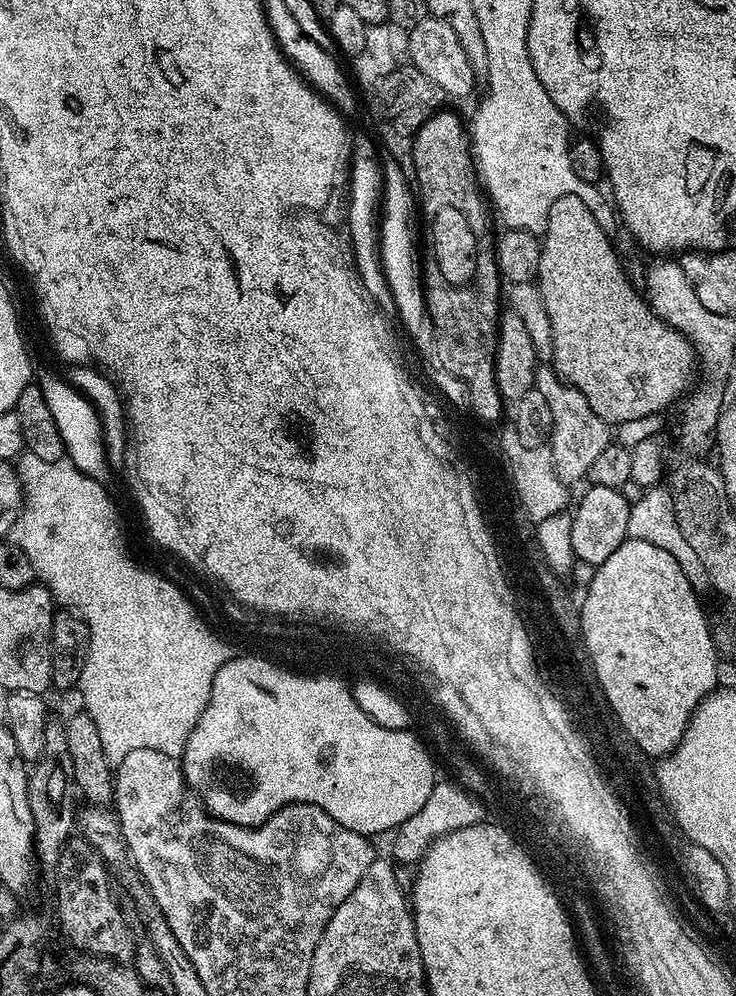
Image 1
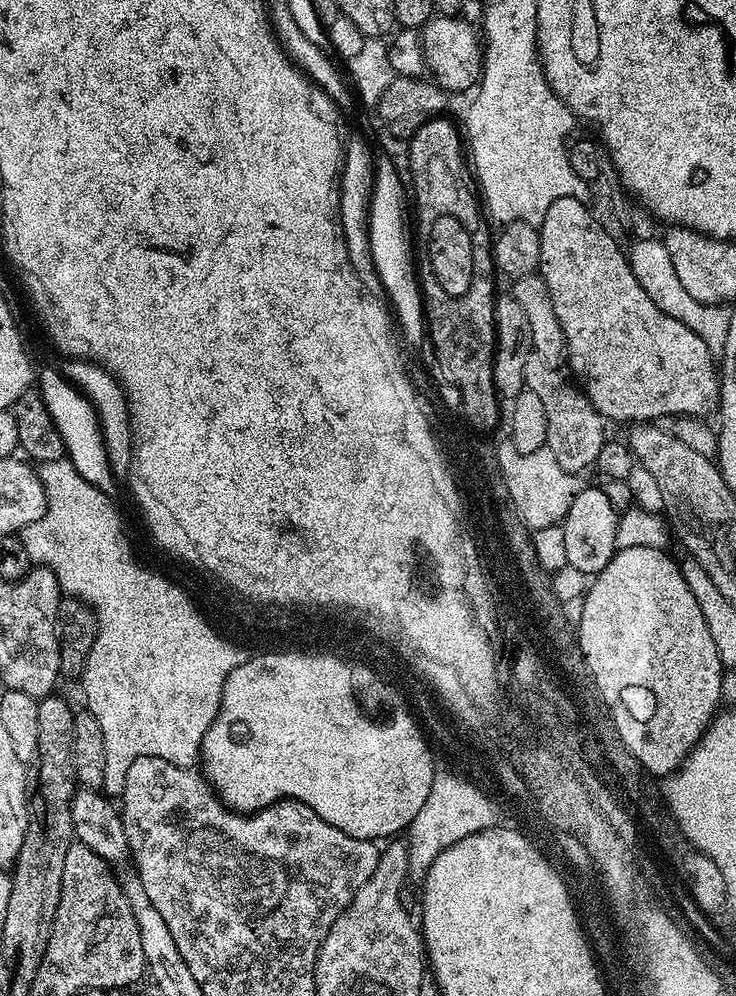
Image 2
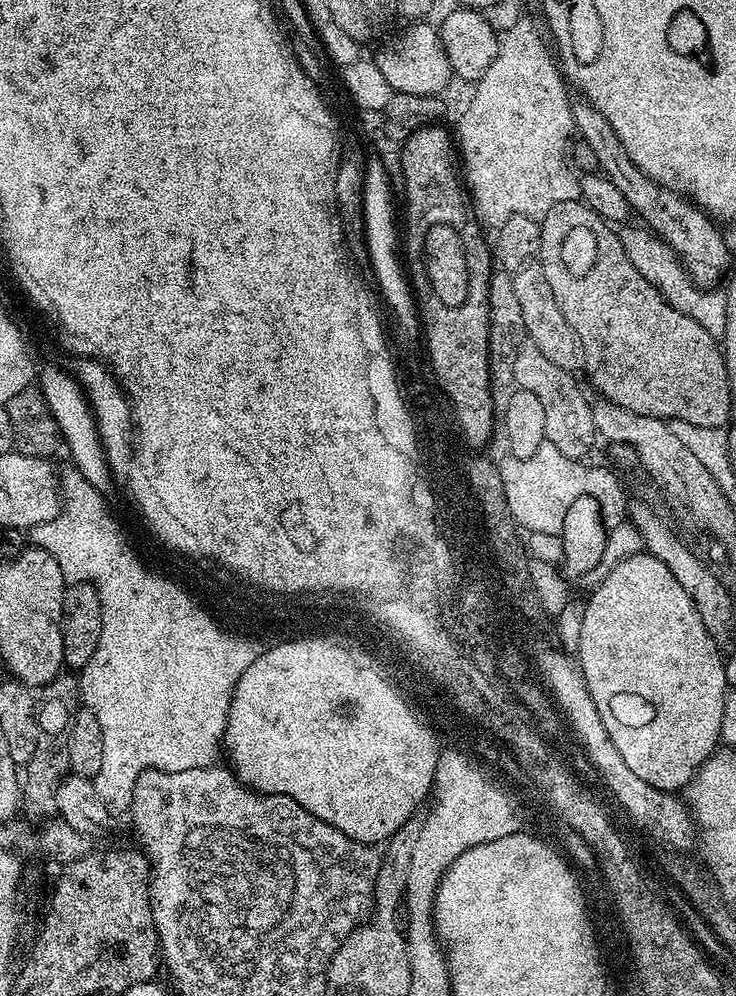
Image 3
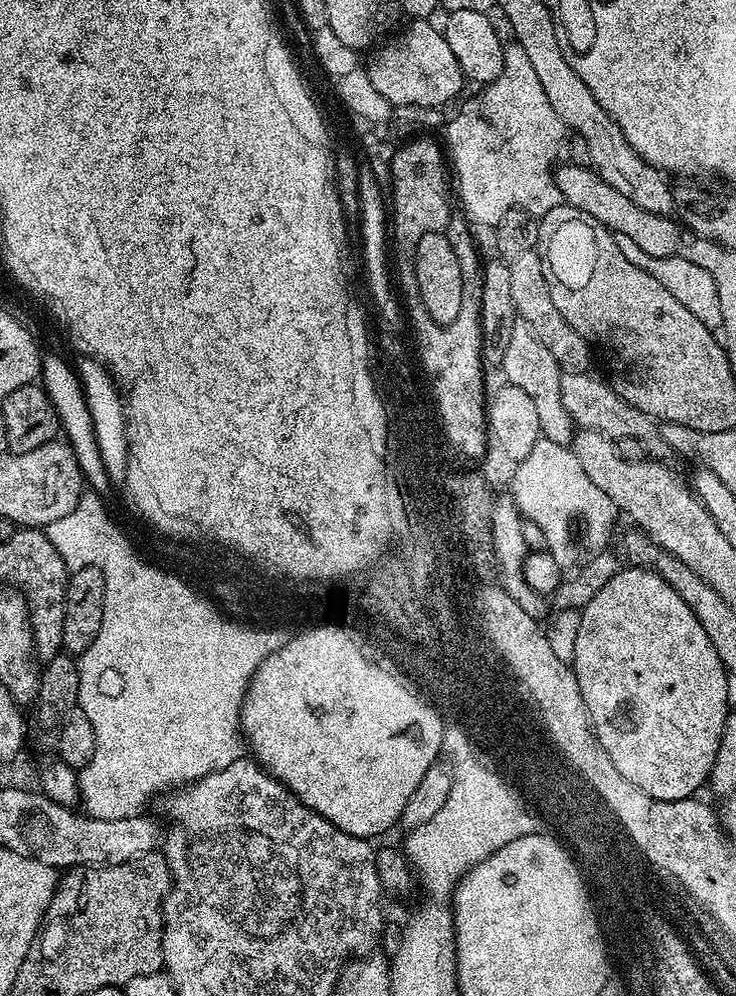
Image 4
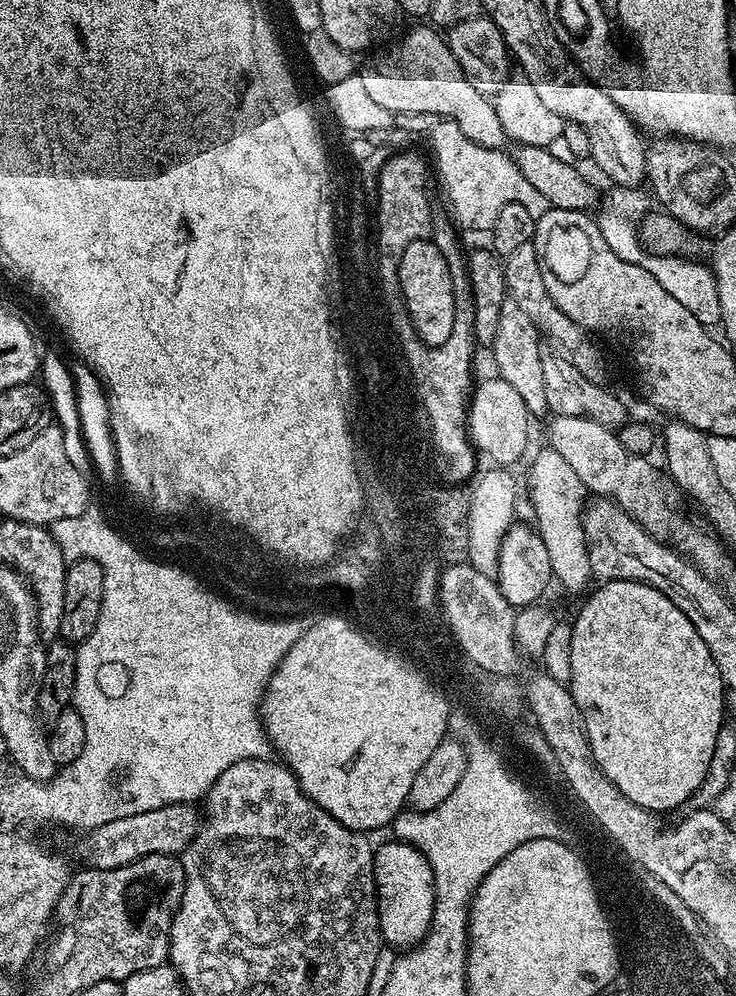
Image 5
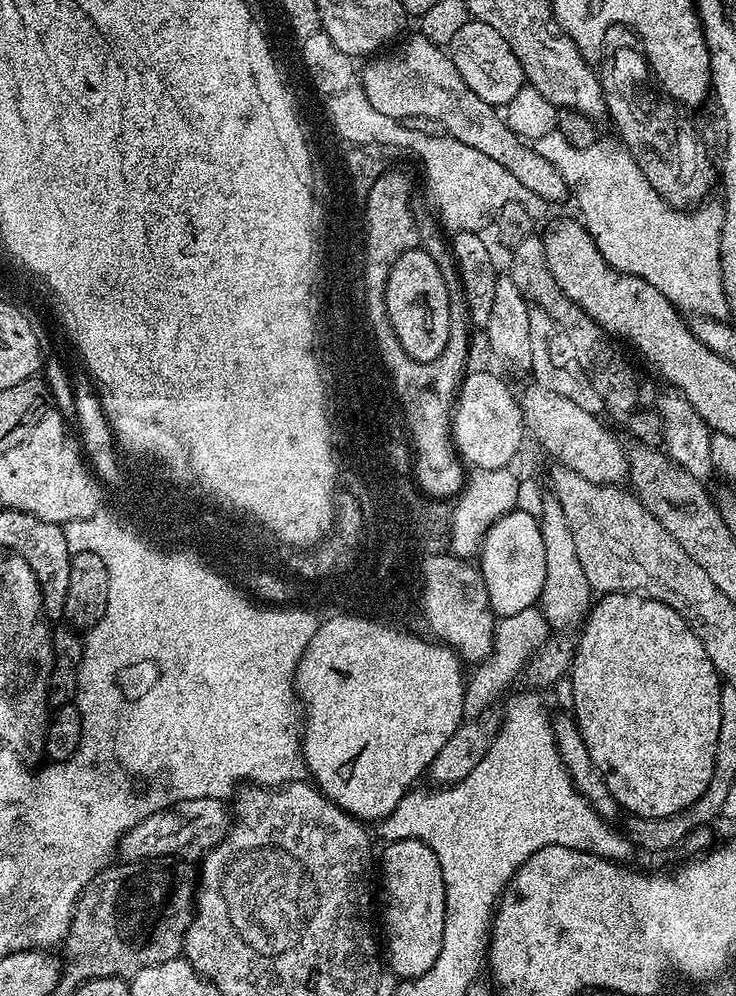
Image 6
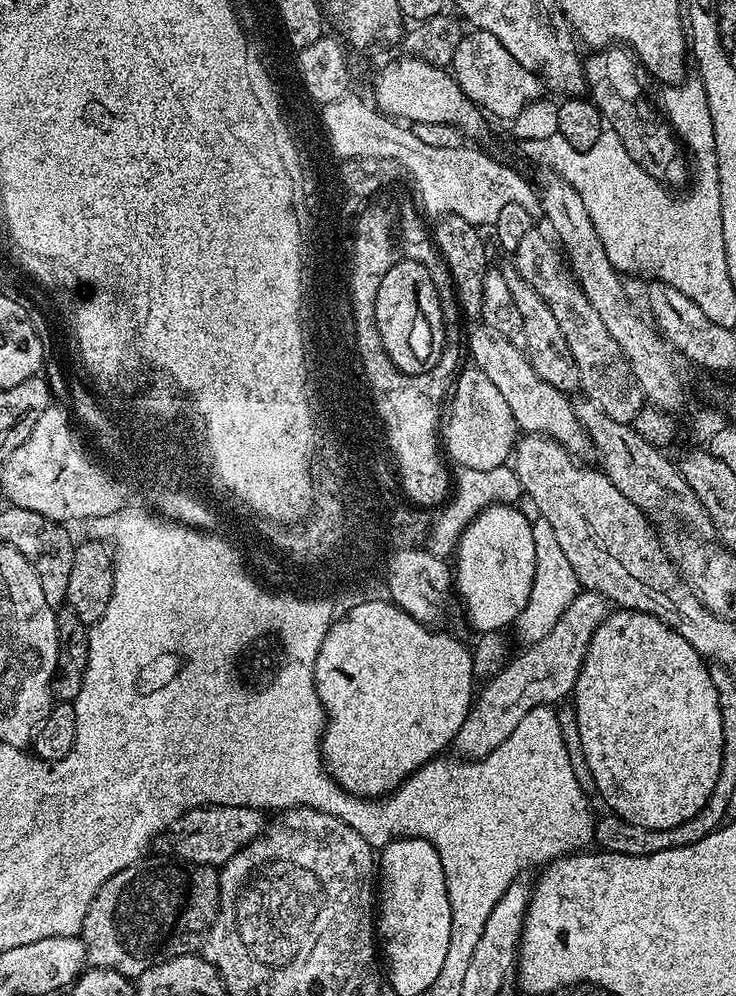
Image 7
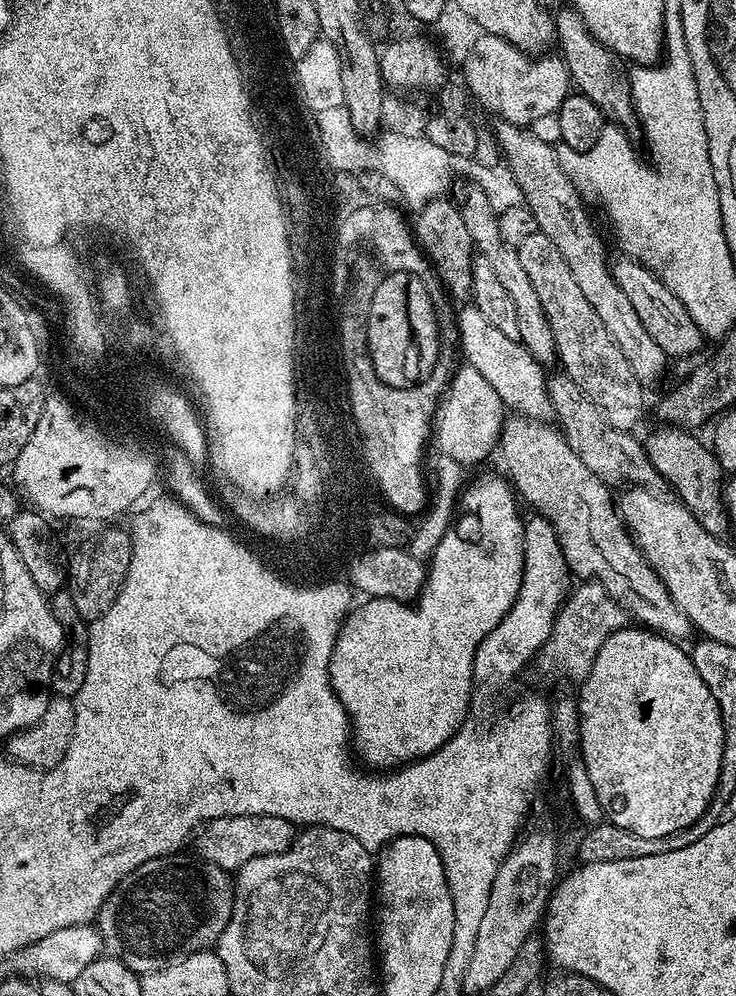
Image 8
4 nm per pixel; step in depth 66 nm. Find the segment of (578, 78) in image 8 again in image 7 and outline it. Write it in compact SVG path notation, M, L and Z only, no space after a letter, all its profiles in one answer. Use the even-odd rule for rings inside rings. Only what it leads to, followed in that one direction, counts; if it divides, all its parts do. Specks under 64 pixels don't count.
M605 46L587 54L589 56L585 55L582 60L587 95L598 106L611 131L618 134L626 154L630 154L630 158L634 158L634 162L638 162L646 174L665 185L687 185L690 180L690 160L686 149L680 143L680 137L672 131L671 124L658 111L657 105L648 101L640 85L641 69L635 55L624 46Z

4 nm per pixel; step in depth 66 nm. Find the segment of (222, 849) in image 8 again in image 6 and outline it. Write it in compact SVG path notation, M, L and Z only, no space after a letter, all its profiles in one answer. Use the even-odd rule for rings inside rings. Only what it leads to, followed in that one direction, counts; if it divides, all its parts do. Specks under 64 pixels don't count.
M214 798L183 800L135 824L120 840L118 856L124 862L164 862L169 858L196 862L227 838L229 827L230 808L225 801Z

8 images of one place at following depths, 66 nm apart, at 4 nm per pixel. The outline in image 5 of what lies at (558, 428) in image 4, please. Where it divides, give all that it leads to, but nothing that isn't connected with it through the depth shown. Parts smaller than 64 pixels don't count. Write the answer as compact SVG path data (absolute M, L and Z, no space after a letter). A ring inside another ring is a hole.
M511 298L505 300L502 306L502 318L498 322L498 334L490 346L492 360L496 363L499 379L510 382L518 394L522 394L522 402L526 402L529 413L533 417L549 411L550 405L546 394L546 378L542 372L542 358L546 355L545 349L540 349L542 333L530 322L530 317L519 308Z

